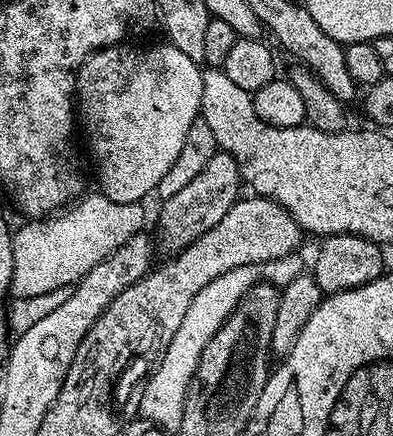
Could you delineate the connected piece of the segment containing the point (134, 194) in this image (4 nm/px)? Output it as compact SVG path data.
M117 44L106 46L103 50L96 50L89 54L88 59L81 64L76 71L76 96L78 103L78 122L84 125L84 134L88 137L88 142L92 145L92 158L96 161L96 174L100 177L99 193L108 197L110 200L120 202L140 202L147 194L151 195L155 191L158 180L166 176L166 171L178 160L178 151L182 148L182 143L186 140L186 132L190 129L190 124L200 117L200 101L202 100L202 70L194 60L178 48L171 44L164 46L152 46L149 50L135 50L129 44Z

